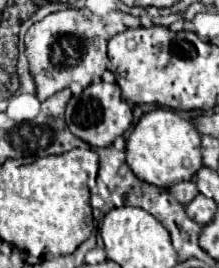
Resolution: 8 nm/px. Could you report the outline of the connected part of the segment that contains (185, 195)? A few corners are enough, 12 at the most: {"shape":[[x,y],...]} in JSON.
{"shape":[[193,180],[171,186],[169,192],[181,204],[199,194]]}

